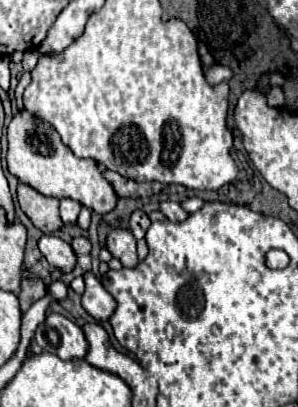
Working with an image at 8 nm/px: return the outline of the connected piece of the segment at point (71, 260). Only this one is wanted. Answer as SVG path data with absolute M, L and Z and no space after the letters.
M42 235L38 239L38 249L50 265L62 272L67 273L75 268L76 255L64 239L60 239L56 235Z

